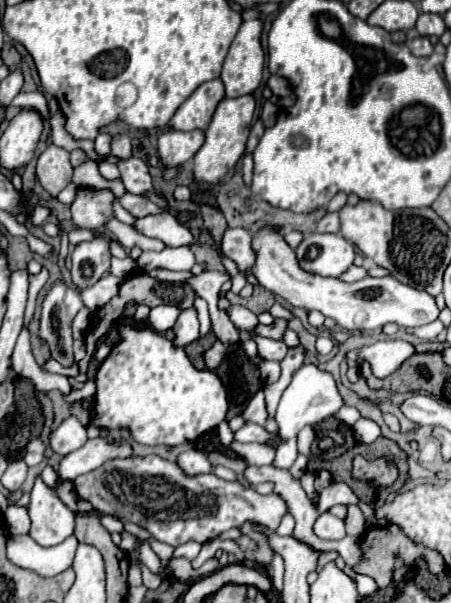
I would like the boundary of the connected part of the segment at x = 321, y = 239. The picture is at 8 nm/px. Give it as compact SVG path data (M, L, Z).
M308 234L296 254L304 270L320 276L342 276L356 258L354 244L340 234Z

